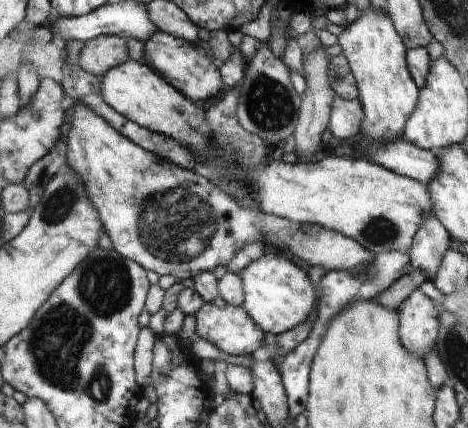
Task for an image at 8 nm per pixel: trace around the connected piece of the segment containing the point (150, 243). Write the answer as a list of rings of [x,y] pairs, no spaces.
[[[66,100],[65,103],[65,113],[68,111],[71,118],[71,129],[66,139],[65,163],[80,179],[85,179],[87,197],[99,212],[99,219],[114,251],[145,270],[154,271],[160,276],[171,275],[177,281],[188,283],[198,274],[211,272],[219,265],[227,265],[245,245],[257,241],[269,243],[269,246],[279,251],[289,250],[309,266],[320,266],[326,271],[342,270],[360,274],[375,262],[373,253],[341,232],[317,225],[299,225],[293,220],[265,214],[263,211],[253,212],[248,208],[241,208],[237,201],[221,192],[204,176],[188,171],[187,168],[176,167],[120,135],[107,120],[81,101],[75,103]]]

